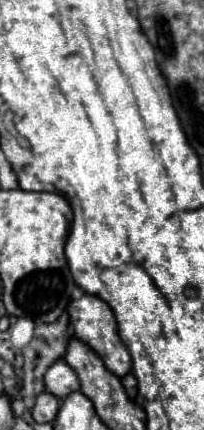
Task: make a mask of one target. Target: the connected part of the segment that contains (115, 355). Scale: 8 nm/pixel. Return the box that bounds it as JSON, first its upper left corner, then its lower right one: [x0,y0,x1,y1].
[68,295,132,377]

